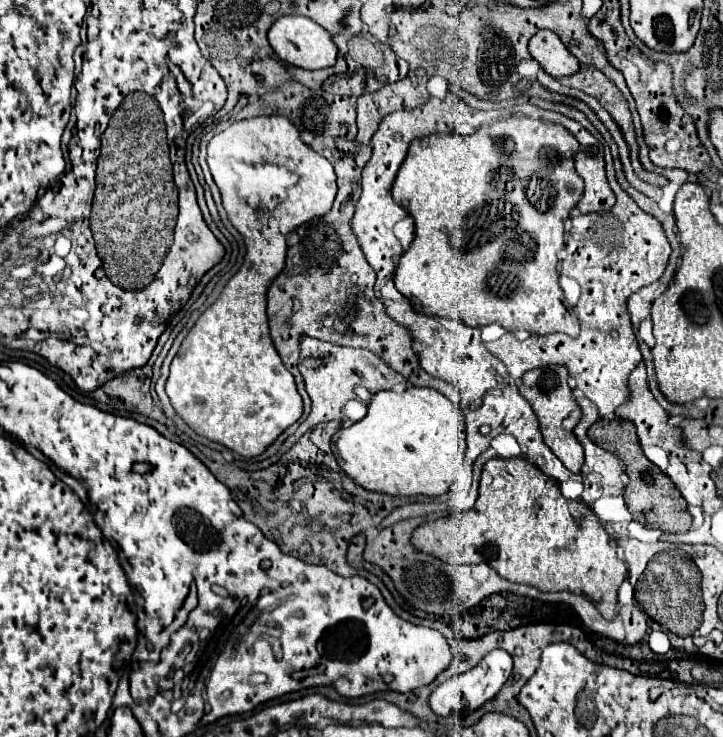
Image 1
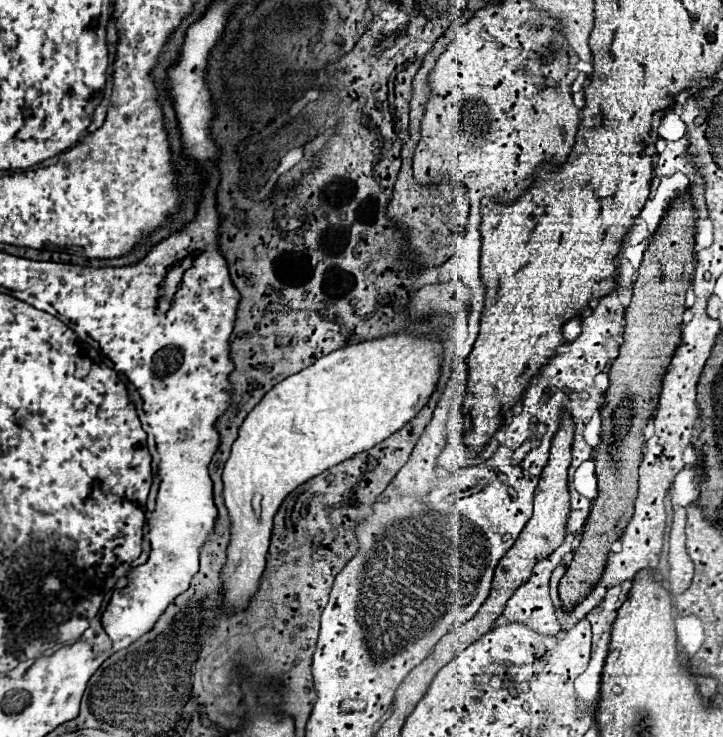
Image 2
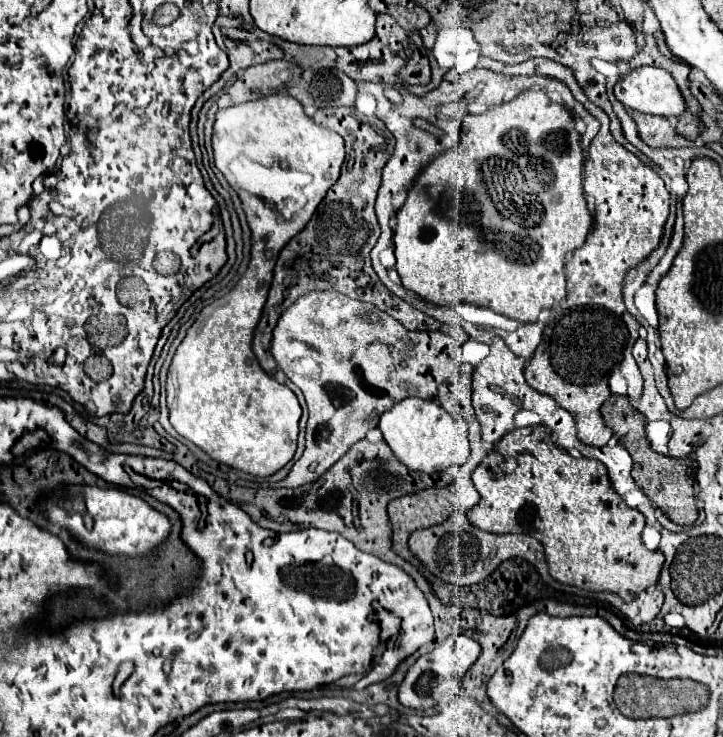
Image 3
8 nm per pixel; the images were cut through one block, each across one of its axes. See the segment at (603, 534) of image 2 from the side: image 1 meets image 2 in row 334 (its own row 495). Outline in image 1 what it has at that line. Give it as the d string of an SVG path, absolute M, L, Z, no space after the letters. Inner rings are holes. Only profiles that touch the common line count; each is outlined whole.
M598 420L588 428L588 436L592 436L592 442L596 446L614 452L624 462L626 474L630 478L626 492L624 492L624 500L626 500L626 506L636 522L644 524L646 528L660 528L664 532L686 532L690 528L692 516L686 510L686 500L676 490L674 482L642 454L642 448L636 438L636 428L632 422Z

